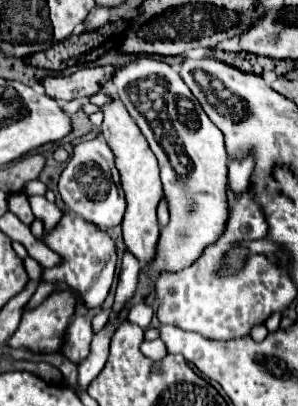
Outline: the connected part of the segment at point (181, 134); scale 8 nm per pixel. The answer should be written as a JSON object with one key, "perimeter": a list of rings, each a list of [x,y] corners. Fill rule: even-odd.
{"perimeter":[[[138,58],[132,64],[126,64],[116,70],[112,82],[118,88],[118,96],[124,102],[126,110],[146,136],[154,156],[158,158],[160,166],[160,178],[164,186],[164,198],[168,204],[170,212],[170,222],[160,230],[160,238],[156,244],[156,256],[142,266],[138,274],[138,286],[134,296],[128,300],[124,310],[118,312],[116,318],[108,320],[108,324],[94,334],[92,344],[90,344],[90,354],[78,364],[78,386],[86,390],[86,386],[100,374],[108,360],[108,350],[110,350],[110,338],[118,330],[118,326],[126,320],[128,310],[144,302],[148,294],[156,290],[156,280],[162,272],[180,272],[188,266],[192,266],[202,252],[212,246],[222,232],[226,230],[228,222],[228,168],[226,168],[226,148],[224,148],[224,134],[222,130],[206,118],[206,112],[202,110],[200,102],[194,98],[190,88],[184,84],[178,72],[174,72],[168,64],[154,60],[154,58]],[[154,114],[154,116],[150,116]],[[154,124],[160,126],[160,130],[154,130]],[[174,132],[176,134],[176,144],[182,148],[182,152],[190,158],[190,172],[186,176],[178,176],[174,168],[170,166],[168,154],[164,150],[162,138],[164,134]]]}

